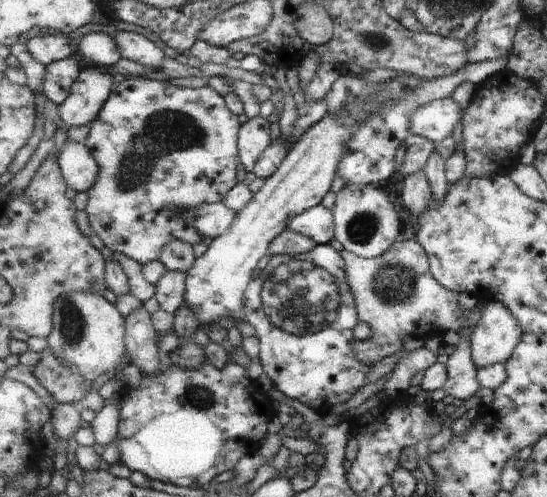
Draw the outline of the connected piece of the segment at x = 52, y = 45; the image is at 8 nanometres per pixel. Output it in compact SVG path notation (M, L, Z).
M42 33L26 43L33 59L44 67L76 55L75 44L67 35Z

